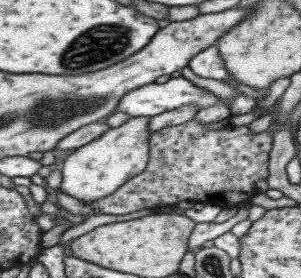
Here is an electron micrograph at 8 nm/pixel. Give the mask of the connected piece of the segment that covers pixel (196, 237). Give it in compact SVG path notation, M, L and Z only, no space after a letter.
M250 203L243 207L240 206L234 216L221 223L195 223L187 241L188 251L195 254L201 248L203 242L212 241L214 238L230 231L235 223L247 218L248 208L250 208Z

